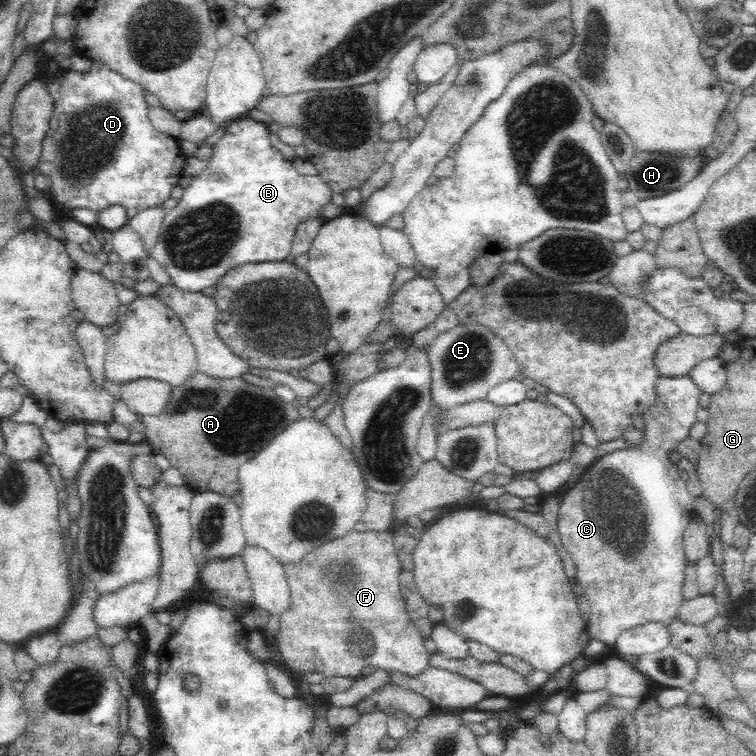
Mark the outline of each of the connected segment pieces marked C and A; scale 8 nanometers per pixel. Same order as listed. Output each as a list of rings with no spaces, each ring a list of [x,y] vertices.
[[[690,375],[679,377],[658,377],[655,382],[655,401],[650,405],[650,410],[644,412],[644,416],[641,416],[642,424],[645,424],[640,429],[640,433],[644,436],[644,442],[642,444],[631,445],[630,448],[624,448],[624,450],[614,450],[610,454],[604,454],[601,458],[592,463],[574,484],[574,491],[570,488],[560,494],[560,507],[557,520],[556,530],[560,537],[560,543],[566,550],[566,553],[570,555],[570,559],[576,565],[576,578],[580,585],[580,588],[584,591],[584,594],[588,597],[591,615],[587,622],[587,629],[592,639],[600,640],[606,644],[613,645],[616,642],[619,633],[625,630],[634,628],[648,623],[669,623],[673,618],[675,612],[680,608],[684,598],[682,596],[682,585],[685,579],[685,571],[688,569],[685,547],[682,546],[682,532],[685,532],[686,524],[689,524],[690,520],[696,515],[694,510],[694,504],[692,503],[694,497],[686,487],[687,482],[684,482],[679,476],[680,470],[677,465],[672,463],[669,458],[670,452],[676,450],[678,444],[686,439],[690,435],[690,431],[693,427],[698,425],[697,411],[700,407],[700,394],[703,392],[698,389],[696,383],[690,379]]]
[[[202,371],[193,372],[180,386],[171,388],[171,395],[164,412],[158,416],[136,416],[136,421],[146,427],[143,439],[156,455],[164,455],[171,466],[184,477],[193,495],[203,492],[216,492],[230,498],[241,488],[239,468],[257,456],[276,436],[290,424],[300,420],[295,402],[280,399],[272,388],[262,388],[247,383],[242,377],[220,379]]]

